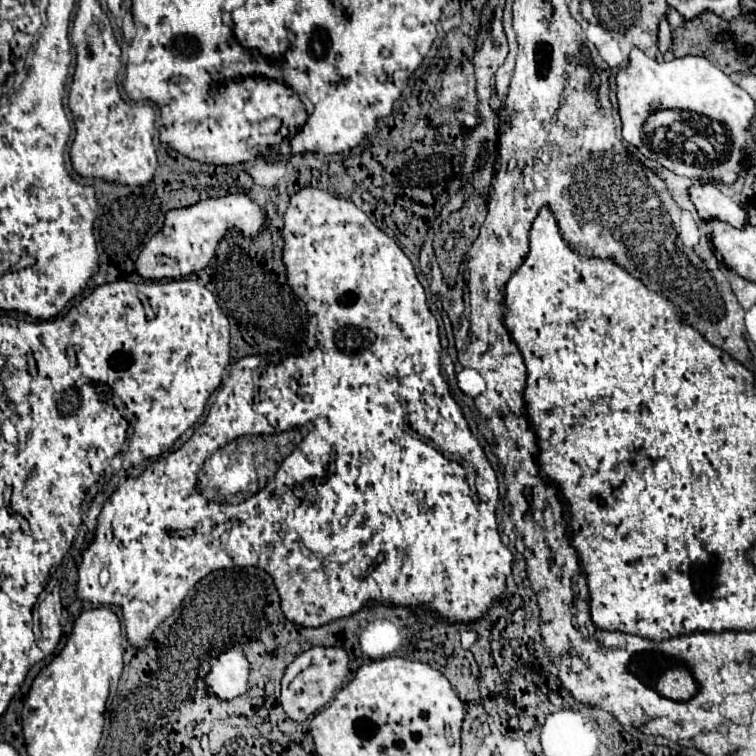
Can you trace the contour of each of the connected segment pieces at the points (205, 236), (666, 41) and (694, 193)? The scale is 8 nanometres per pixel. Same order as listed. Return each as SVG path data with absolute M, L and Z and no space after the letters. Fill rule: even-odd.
M229 194L225 198L203 200L187 208L169 210L165 216L165 228L159 230L141 250L135 262L135 270L139 276L147 280L189 276L193 272L203 270L209 264L209 260L215 256L219 238L229 228L241 230L247 236L255 236L263 226L263 222L265 222L265 212L245 194Z
M665 18L659 22L659 34L657 36L659 36L659 50L667 52L671 48L671 26L667 24Z
M697 182L689 186L689 198L703 220L719 218L735 228L745 224L743 206L737 200L725 196L713 182Z

